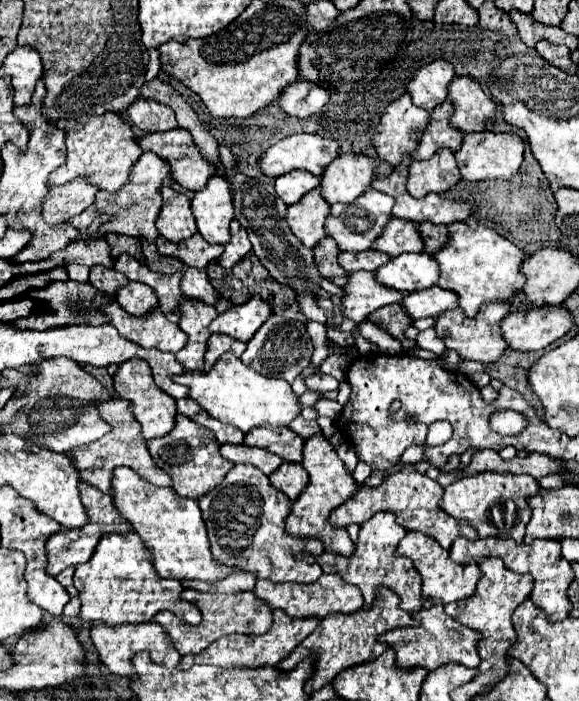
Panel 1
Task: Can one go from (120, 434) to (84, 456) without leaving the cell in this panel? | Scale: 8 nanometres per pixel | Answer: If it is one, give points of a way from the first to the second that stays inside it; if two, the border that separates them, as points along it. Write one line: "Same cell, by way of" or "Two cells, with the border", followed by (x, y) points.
Same cell, by way of (103, 450)

